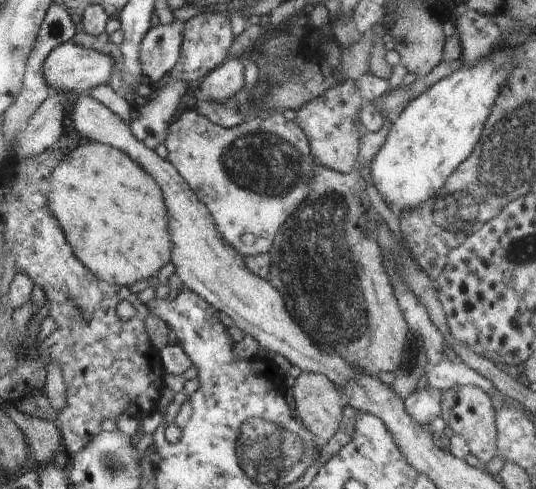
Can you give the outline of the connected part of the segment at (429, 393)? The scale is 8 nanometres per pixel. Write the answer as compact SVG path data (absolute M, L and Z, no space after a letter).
M428 387L424 390L414 391L404 399L403 407L417 425L428 429L432 420L437 416L440 417L442 393Z

